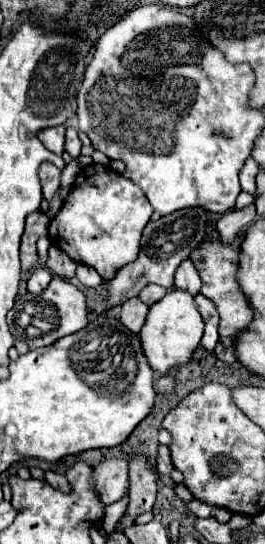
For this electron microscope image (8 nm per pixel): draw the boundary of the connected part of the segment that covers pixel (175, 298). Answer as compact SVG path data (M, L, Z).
M177 287L169 289L161 301L151 305L139 337L143 341L143 351L147 353L147 359L151 361L155 373L161 375L163 371L171 371L187 363L203 337L203 329L205 329L203 317L199 313L199 307L195 305L195 297L189 291Z

